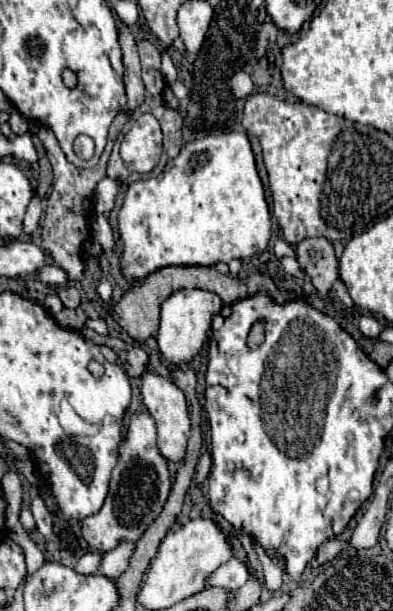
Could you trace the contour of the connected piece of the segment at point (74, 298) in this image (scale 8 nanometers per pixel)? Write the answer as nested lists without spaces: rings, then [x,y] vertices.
[[[68,285],[68,287],[64,287],[64,289],[58,289],[58,295],[60,295],[64,307],[68,307],[68,309],[76,309],[76,307],[80,305],[80,293],[78,293],[78,289],[72,287],[72,285]]]

